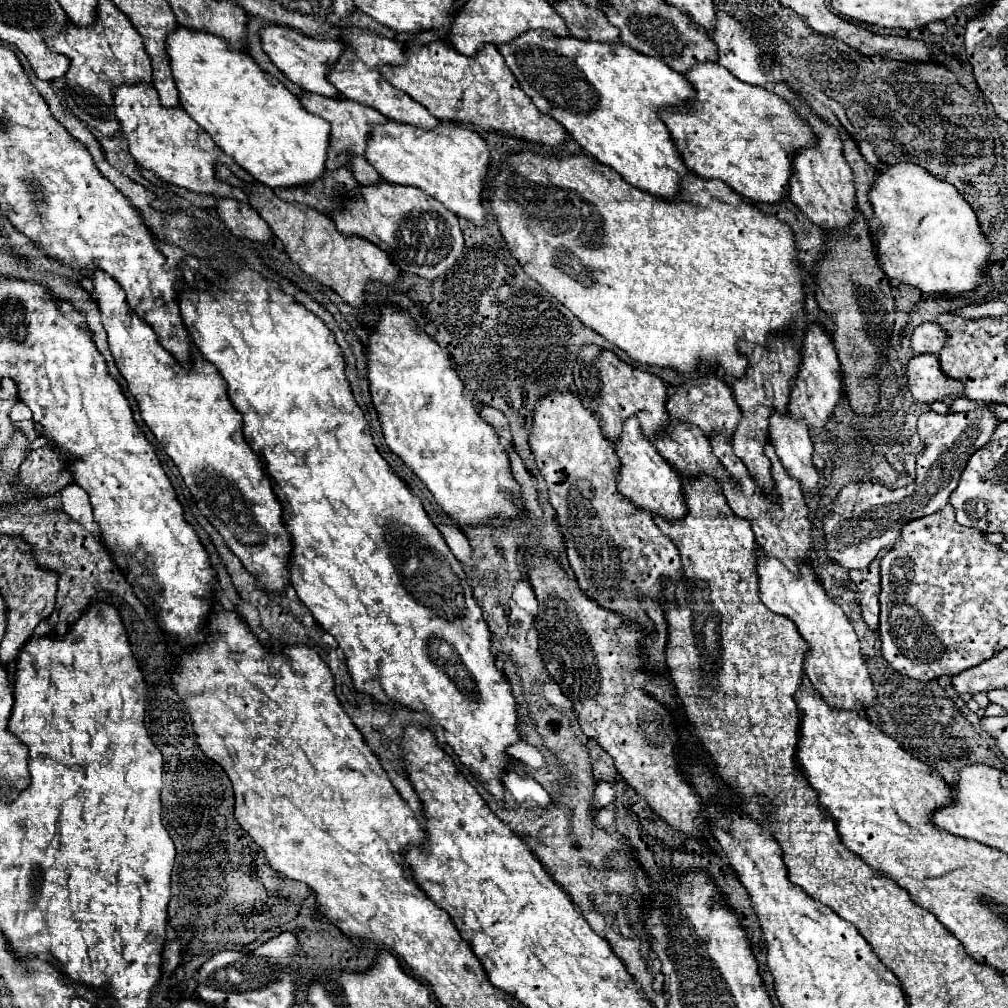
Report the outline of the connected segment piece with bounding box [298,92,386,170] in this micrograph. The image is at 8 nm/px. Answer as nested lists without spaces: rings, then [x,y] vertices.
[[[304,92],[298,100],[300,100],[300,104],[310,114],[322,116],[332,126],[332,130],[330,130],[330,146],[328,146],[328,154],[326,154],[326,168],[328,170],[334,170],[334,168],[344,166],[346,160],[350,160],[354,154],[364,156],[364,148],[366,148],[366,140],[368,140],[368,134],[370,134],[372,124],[382,124],[386,120],[374,108],[370,108],[366,104],[358,104],[358,102],[348,100],[348,98],[326,98],[326,96]]]

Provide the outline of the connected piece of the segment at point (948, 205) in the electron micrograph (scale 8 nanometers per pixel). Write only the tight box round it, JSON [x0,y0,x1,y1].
[868,162,990,294]

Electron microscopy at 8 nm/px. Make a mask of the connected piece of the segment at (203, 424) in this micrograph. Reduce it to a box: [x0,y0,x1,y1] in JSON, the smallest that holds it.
[90,270,292,592]

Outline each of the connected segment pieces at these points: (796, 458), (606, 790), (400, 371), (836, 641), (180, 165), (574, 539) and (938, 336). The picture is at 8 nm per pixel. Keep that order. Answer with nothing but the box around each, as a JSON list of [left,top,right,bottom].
[[770,410,818,488],[590,784,616,812],[366,304,524,526],[754,544,876,708],[114,84,254,202],[528,390,680,628],[910,322,946,354]]

